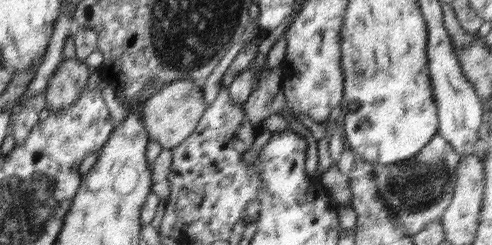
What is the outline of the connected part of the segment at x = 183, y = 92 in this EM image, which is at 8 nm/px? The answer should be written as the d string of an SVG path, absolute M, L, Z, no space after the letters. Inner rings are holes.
M192 79L168 83L137 104L139 118L148 139L158 142L162 148L173 149L196 129L206 108L202 86Z

